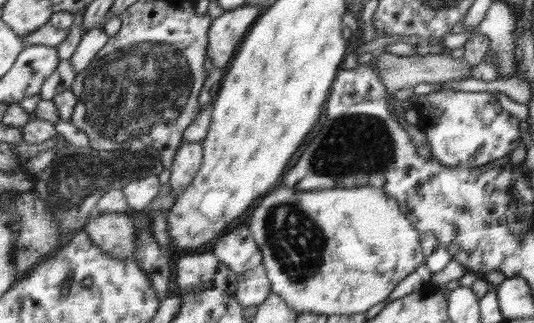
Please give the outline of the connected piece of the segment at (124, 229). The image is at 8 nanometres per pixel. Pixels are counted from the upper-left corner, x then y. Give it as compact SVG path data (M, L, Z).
M129 212L94 213L83 227L90 239L115 258L132 258L137 229Z

